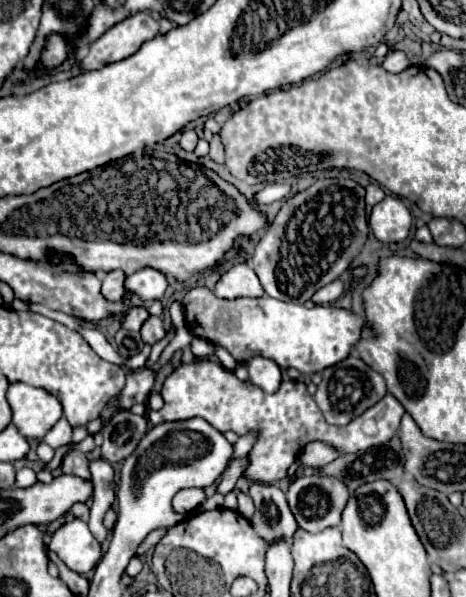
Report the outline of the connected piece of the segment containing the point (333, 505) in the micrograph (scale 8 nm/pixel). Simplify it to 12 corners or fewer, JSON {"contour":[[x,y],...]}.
{"contour":[[330,476],[296,478],[288,504],[306,532],[340,524],[348,490]]}

